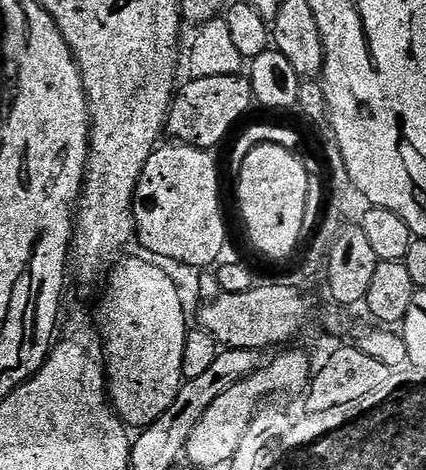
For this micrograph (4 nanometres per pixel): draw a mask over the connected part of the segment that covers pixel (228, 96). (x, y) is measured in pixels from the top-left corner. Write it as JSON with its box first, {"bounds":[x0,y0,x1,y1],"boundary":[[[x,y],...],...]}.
{"bounds":[167,76,253,150],"boundary":[[[246,76],[197,77],[188,80],[188,85],[178,90],[167,116],[168,134],[172,133],[176,142],[195,145],[199,149],[214,150],[227,136],[232,136],[231,128],[250,111],[253,106],[251,82]]]}

